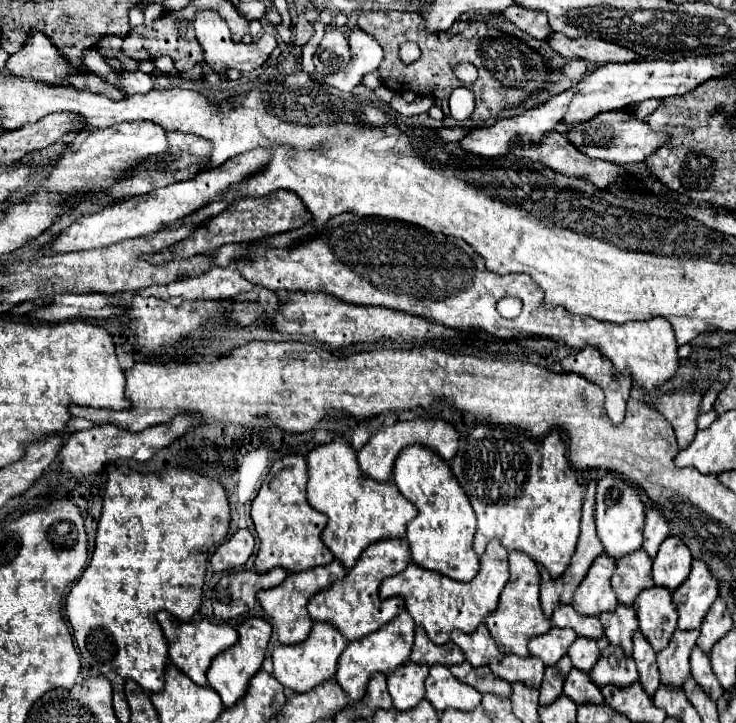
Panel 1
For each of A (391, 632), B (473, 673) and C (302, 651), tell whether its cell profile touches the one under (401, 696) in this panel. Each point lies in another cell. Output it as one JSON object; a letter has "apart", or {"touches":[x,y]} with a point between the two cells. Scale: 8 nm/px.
{"A":{"touches":[397,667]},"B":"apart","C":"apart"}

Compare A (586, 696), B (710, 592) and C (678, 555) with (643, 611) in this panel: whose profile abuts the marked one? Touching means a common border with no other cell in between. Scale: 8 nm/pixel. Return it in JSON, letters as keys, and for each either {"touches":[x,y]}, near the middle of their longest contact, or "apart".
{"A":"apart","B":{"touches":[676,610]},"C":{"touches":[664,588]}}

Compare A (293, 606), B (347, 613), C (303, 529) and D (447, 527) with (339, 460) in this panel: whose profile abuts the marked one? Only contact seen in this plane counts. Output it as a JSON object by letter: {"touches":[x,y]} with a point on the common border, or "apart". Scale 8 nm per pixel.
{"A":{"touches":[341,563]},"B":{"touches":[371,544]},"C":{"touches":[315,508]},"D":{"touches":[409,502]}}

